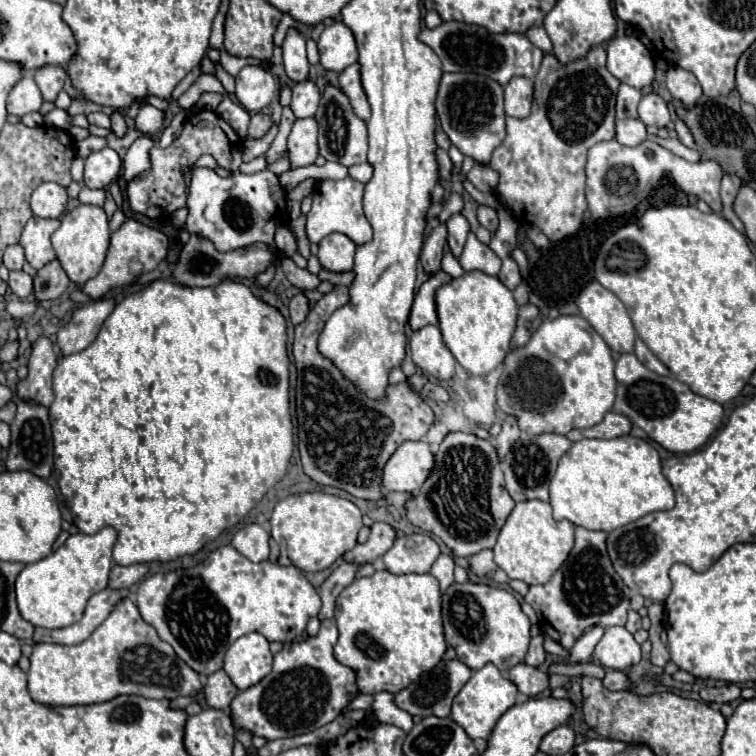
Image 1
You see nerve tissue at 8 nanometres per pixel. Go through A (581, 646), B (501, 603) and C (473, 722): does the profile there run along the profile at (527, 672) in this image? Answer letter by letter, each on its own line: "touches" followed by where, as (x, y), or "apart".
A: apart
B: touches (514, 666)
C: touches (513, 684)

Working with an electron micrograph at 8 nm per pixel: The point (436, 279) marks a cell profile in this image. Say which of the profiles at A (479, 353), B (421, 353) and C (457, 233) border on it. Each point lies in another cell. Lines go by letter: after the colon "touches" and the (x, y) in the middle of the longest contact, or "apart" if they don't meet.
A: touches (435, 300)
B: touches (425, 326)
C: apart

